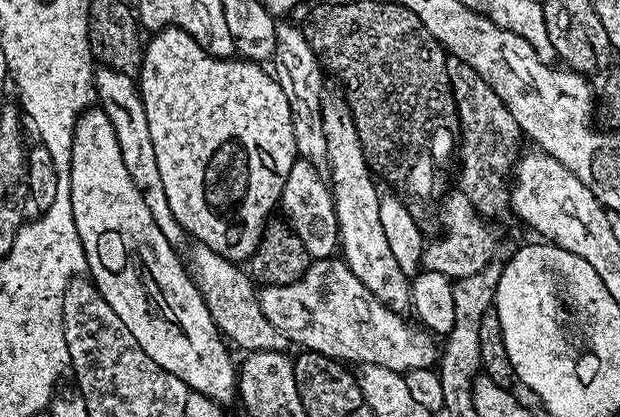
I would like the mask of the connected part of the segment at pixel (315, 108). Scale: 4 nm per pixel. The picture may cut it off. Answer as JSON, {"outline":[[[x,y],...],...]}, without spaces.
{"outline":[[[280,22],[275,28],[277,45],[273,56],[273,74],[276,83],[281,85],[283,98],[289,101],[289,113],[293,121],[295,149],[302,158],[316,165],[326,164],[327,142],[323,132],[323,118],[319,107],[323,104],[325,84],[324,72],[321,70],[319,58],[313,53],[306,34],[299,31],[291,23]]]}

